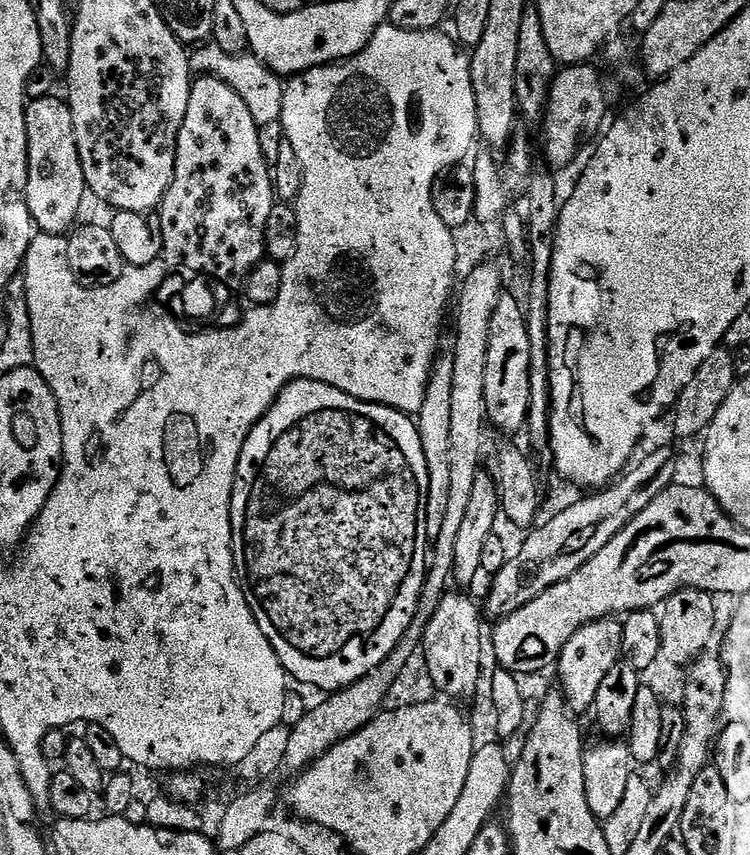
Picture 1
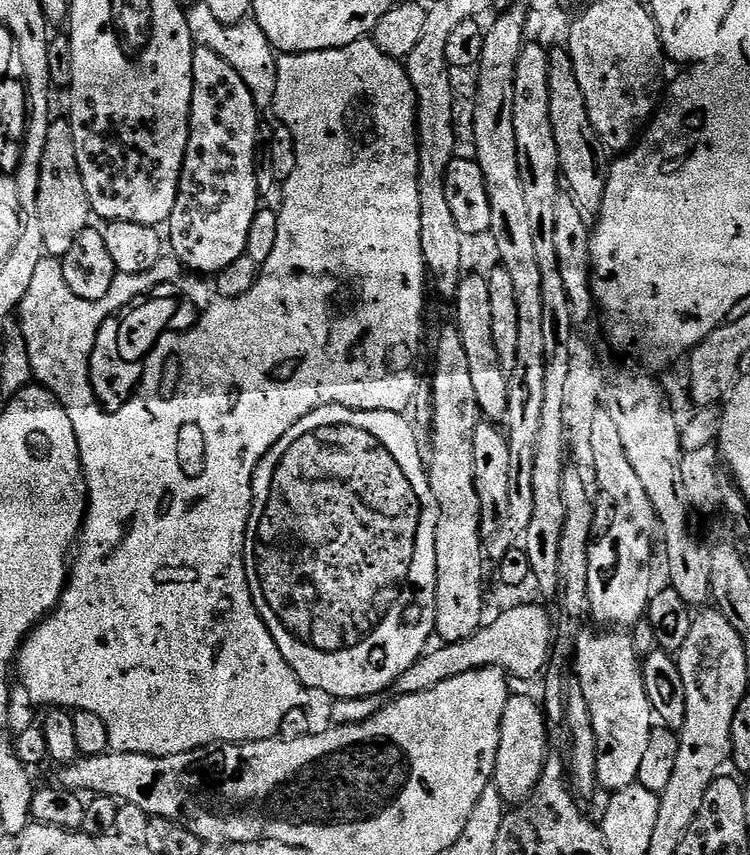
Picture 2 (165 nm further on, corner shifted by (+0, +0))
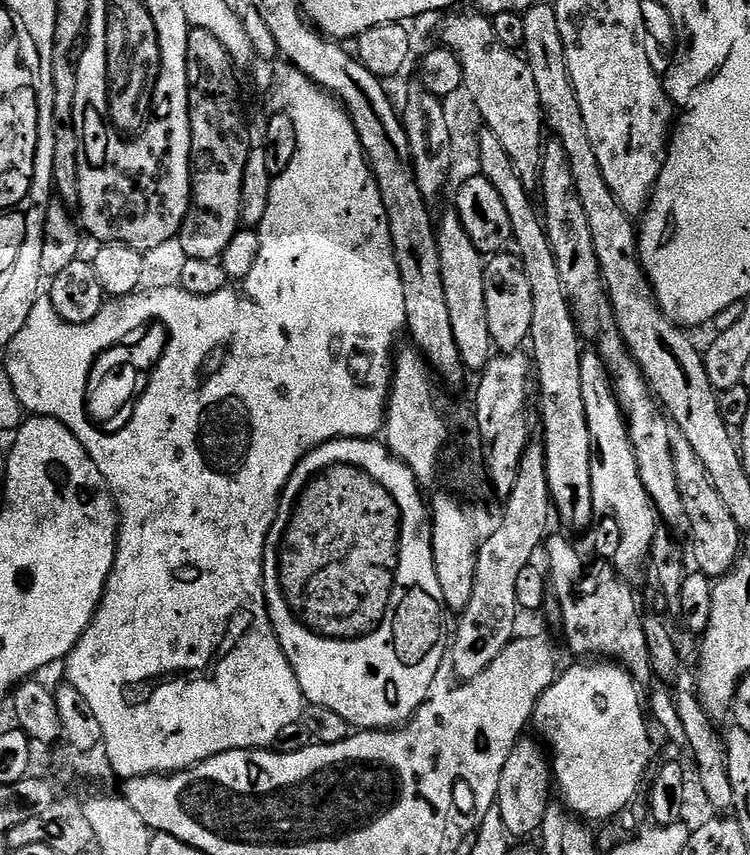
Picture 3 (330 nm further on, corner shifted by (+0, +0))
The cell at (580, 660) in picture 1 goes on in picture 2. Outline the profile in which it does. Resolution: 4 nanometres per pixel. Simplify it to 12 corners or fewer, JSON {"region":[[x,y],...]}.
{"region":[[594,420],[612,521],[589,552],[591,619],[645,619],[662,525],[618,427]]}

